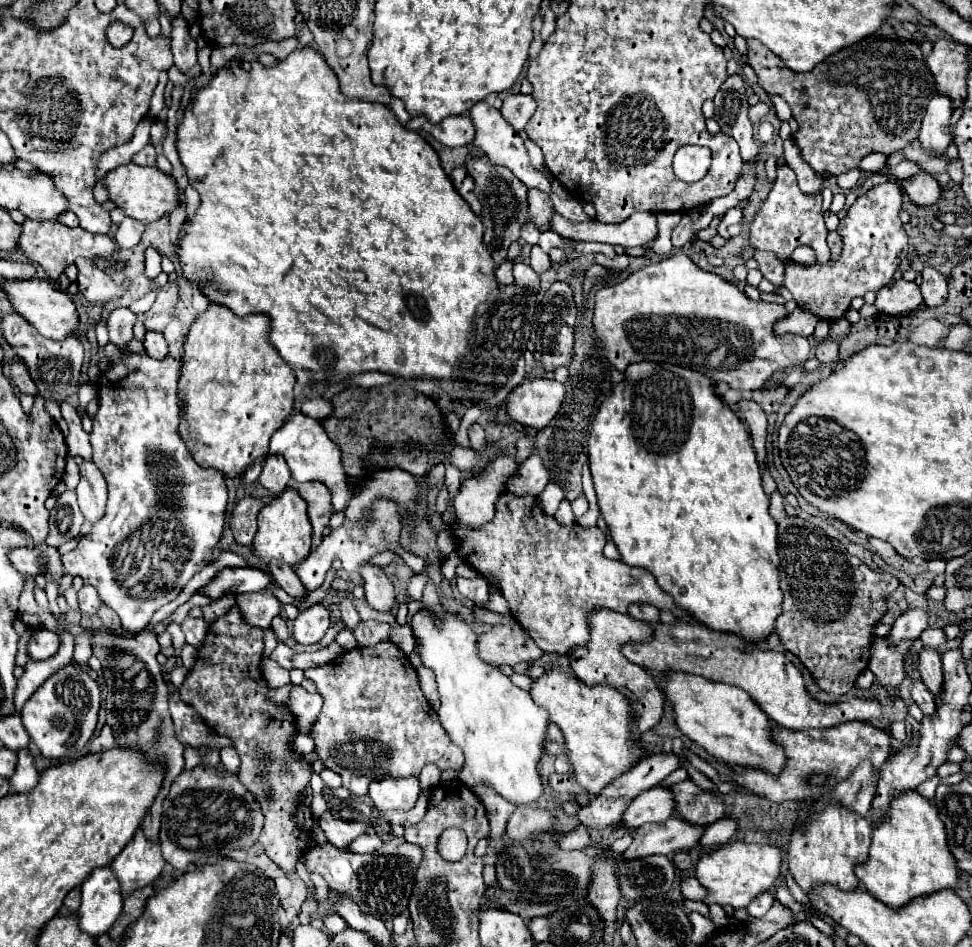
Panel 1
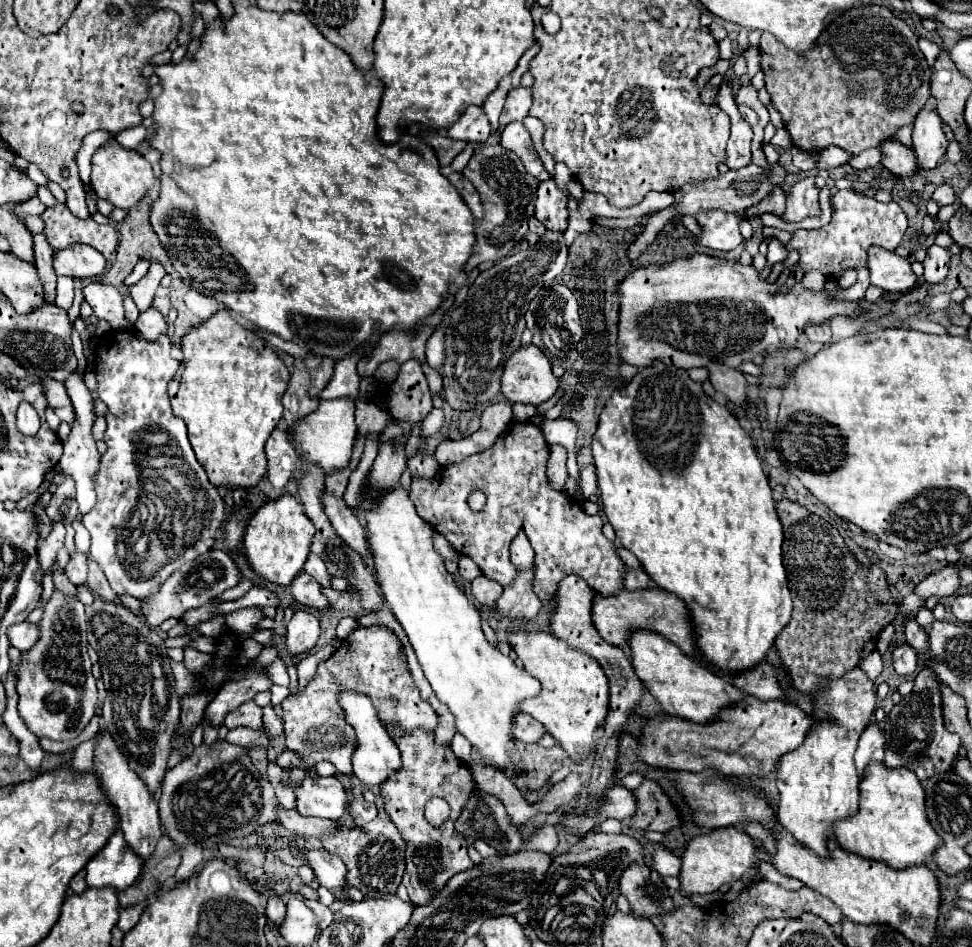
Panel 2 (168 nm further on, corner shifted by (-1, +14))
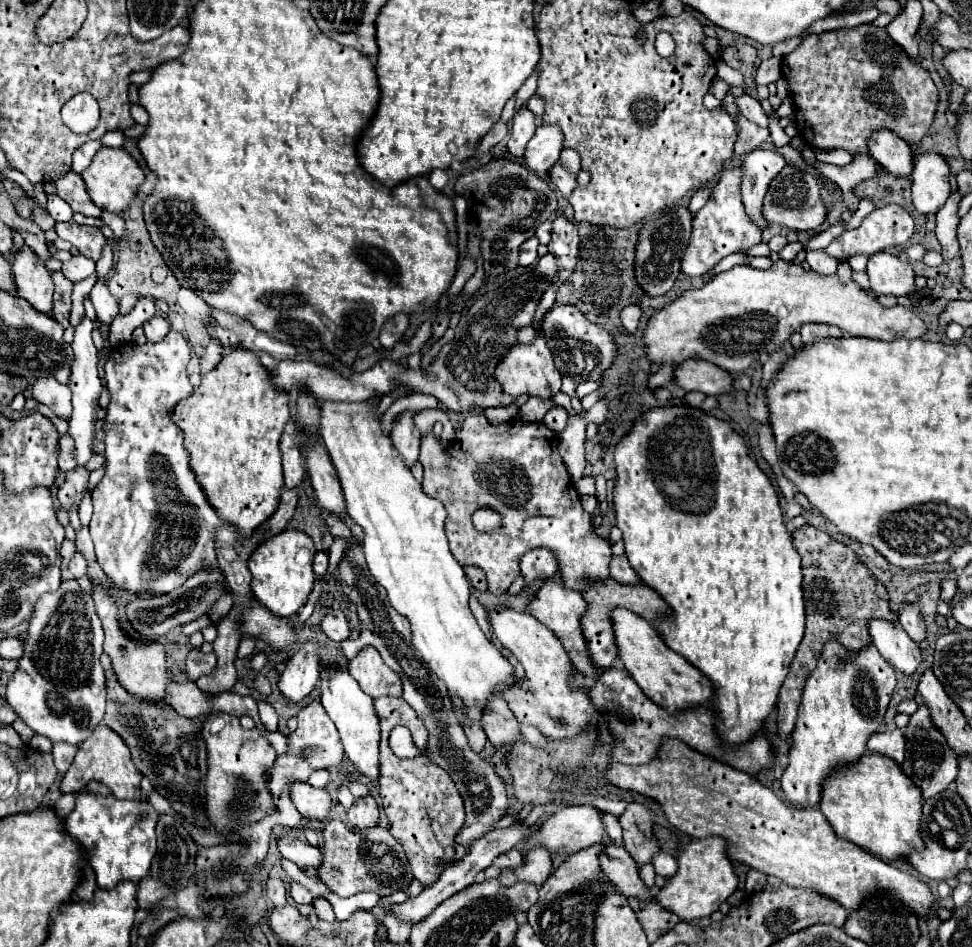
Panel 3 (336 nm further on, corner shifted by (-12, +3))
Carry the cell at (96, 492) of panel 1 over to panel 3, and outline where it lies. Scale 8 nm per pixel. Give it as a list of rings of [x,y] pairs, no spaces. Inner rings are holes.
[[[86,315],[82,317],[80,325],[74,329],[74,341],[72,341],[72,349],[74,349],[74,363],[72,363],[72,373],[70,373],[70,383],[68,387],[72,389],[72,417],[68,421],[68,435],[74,441],[74,451],[76,451],[76,461],[88,461],[92,457],[92,435],[96,431],[96,411],[100,409],[98,399],[100,399],[100,377],[98,377],[98,349],[92,343],[92,329],[94,329],[94,321],[90,321]]]

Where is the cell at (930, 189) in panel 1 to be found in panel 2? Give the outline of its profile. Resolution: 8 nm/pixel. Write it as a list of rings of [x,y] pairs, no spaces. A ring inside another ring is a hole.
[[[893,138],[883,142],[881,152],[883,152],[881,164],[895,176],[913,176],[913,172],[919,170],[913,148],[907,148]]]

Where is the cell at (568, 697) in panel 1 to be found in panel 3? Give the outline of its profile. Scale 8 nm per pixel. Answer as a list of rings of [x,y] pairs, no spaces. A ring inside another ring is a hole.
[[[494,607],[492,611],[488,611],[488,623],[492,627],[494,637],[506,649],[510,649],[510,653],[524,667],[524,677],[520,679],[520,683],[504,691],[504,699],[520,723],[538,727],[542,735],[550,739],[572,739],[588,727],[590,717],[600,717],[586,689],[572,691],[568,687],[568,677],[574,671],[574,667],[562,643],[548,627],[544,627],[532,615],[518,613],[512,607]]]

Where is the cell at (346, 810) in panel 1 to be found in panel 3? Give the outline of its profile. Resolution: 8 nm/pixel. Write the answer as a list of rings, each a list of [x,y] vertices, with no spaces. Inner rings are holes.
[[[300,781],[292,783],[292,803],[300,811],[300,815],[312,823],[320,823],[332,807],[330,795],[324,789],[316,789]]]

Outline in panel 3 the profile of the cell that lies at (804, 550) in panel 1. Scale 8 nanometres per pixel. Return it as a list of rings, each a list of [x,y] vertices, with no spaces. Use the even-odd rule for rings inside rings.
[[[804,525],[792,533],[794,549],[802,557],[802,571],[804,571],[804,601],[806,601],[806,633],[796,651],[792,661],[790,673],[780,689],[778,699],[778,735],[786,739],[794,729],[796,713],[800,707],[800,697],[808,675],[814,671],[822,645],[828,639],[838,639],[850,651],[858,651],[866,647],[872,639],[868,635],[868,619],[880,617],[888,621],[896,621],[896,615],[890,611],[886,587],[864,567],[858,555],[828,537],[826,533],[814,529],[812,525]]]

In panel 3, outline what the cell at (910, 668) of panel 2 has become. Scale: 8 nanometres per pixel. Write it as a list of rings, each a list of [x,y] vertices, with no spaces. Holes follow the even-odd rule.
[[[870,619],[868,621],[870,637],[882,657],[900,669],[904,675],[912,675],[922,663],[918,643],[908,637],[908,633],[894,621]]]

